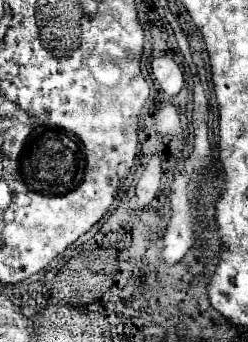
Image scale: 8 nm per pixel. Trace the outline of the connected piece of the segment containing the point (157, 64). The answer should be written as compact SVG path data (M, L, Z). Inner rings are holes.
M166 55L154 57L150 67L164 93L171 96L180 93L180 89L184 85L184 75L182 75L180 67L174 63L174 59L170 59Z

